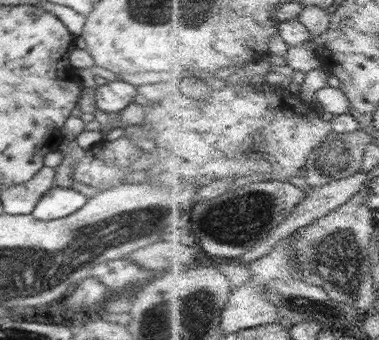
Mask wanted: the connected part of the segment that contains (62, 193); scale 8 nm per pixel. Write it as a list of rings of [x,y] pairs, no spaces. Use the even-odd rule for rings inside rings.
[[[51,187],[38,200],[31,213],[36,219],[50,221],[72,215],[87,202],[87,197],[73,188]]]

